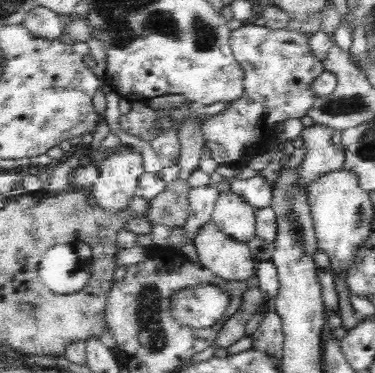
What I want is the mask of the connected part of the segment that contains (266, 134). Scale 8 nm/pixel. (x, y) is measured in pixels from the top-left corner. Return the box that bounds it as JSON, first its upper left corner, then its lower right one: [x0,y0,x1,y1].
[202,23,326,167]

